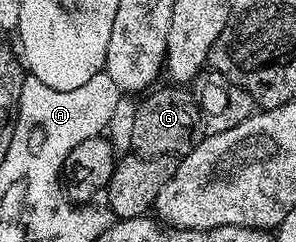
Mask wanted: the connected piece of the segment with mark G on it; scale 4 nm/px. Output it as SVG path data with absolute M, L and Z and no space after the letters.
M175 84L166 85L160 85L146 95L148 98L136 108L135 119L131 122L130 149L134 153L142 154L144 158L188 154L204 133L201 111L192 91Z

